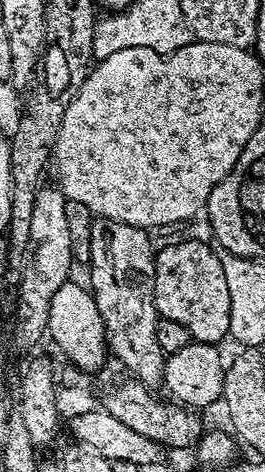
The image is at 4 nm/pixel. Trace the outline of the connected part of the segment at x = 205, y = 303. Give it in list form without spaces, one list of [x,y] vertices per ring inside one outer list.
[[[179,240],[176,244],[167,244],[161,247],[155,253],[155,308],[158,310],[160,317],[173,322],[181,322],[181,326],[185,326],[189,330],[192,341],[201,344],[218,345],[219,340],[227,340],[231,331],[231,307],[229,306],[229,286],[225,282],[225,270],[221,270],[221,262],[217,258],[214,247],[210,243],[202,244],[199,240]]]

